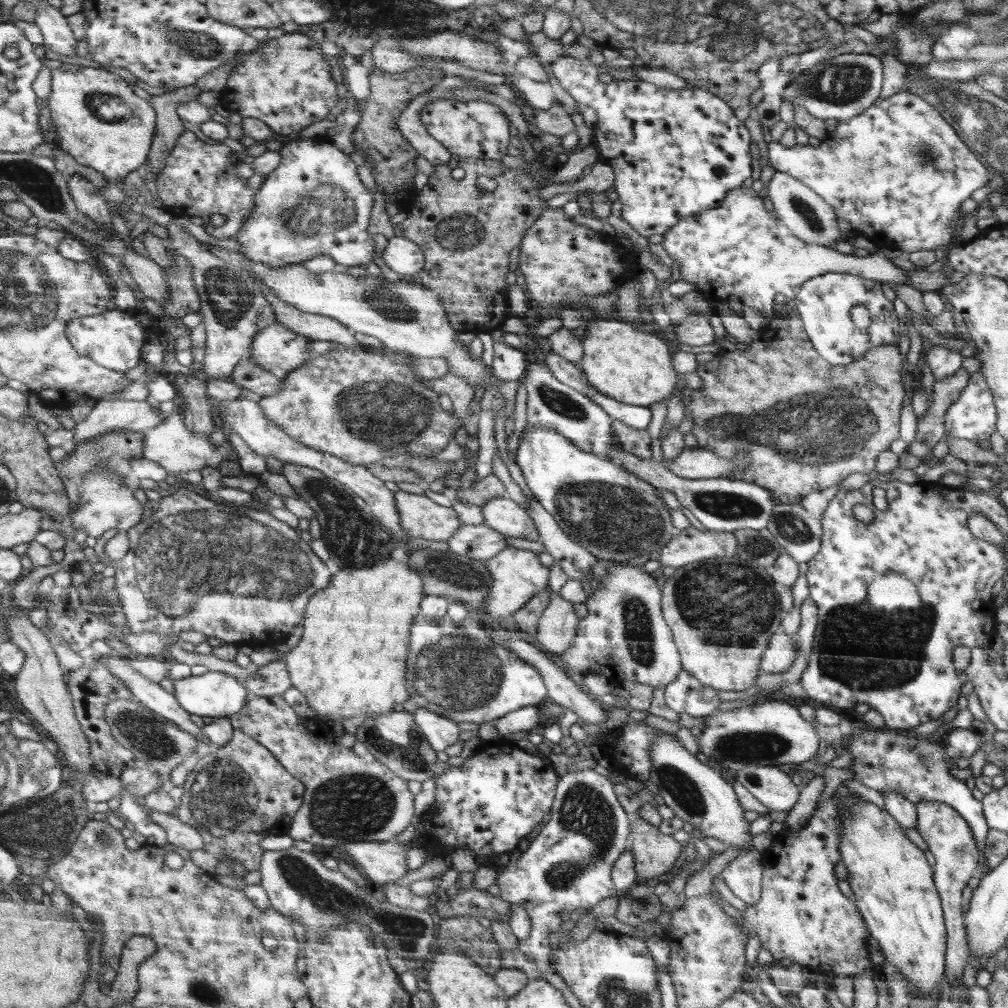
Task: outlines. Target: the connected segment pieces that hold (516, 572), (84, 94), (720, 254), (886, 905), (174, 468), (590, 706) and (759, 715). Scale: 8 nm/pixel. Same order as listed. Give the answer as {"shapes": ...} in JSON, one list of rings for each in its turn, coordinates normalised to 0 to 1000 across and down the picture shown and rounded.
{"shapes":[[[[505,542],[498,548],[494,548],[490,554],[480,556],[480,561],[488,568],[488,575],[490,575],[486,589],[480,595],[480,602],[477,603],[483,609],[483,616],[487,612],[497,611],[500,613],[504,612],[504,609],[511,609],[535,587],[542,586],[544,583],[546,563],[538,561],[534,550],[527,546]]],[[[62,66],[56,69],[52,69],[52,86],[53,91],[48,97],[48,106],[52,108],[53,121],[56,122],[56,128],[60,132],[60,138],[58,144],[60,144],[63,149],[70,153],[77,162],[89,165],[95,168],[97,171],[101,172],[105,181],[107,183],[116,183],[118,185],[123,185],[125,175],[133,169],[141,169],[143,161],[148,159],[148,155],[152,148],[152,143],[154,141],[155,132],[158,129],[158,111],[155,109],[154,104],[150,102],[150,99],[139,97],[135,91],[131,88],[127,79],[124,79],[116,72],[111,72],[105,68],[93,67],[93,66]]],[[[744,184],[722,190],[712,206],[690,210],[681,218],[675,218],[666,229],[659,232],[656,242],[659,250],[670,260],[671,275],[689,283],[687,284],[688,290],[698,294],[703,301],[721,299],[721,301],[728,300],[735,301],[737,304],[746,304],[762,317],[768,313],[770,292],[776,292],[781,297],[788,297],[790,293],[793,293],[799,281],[821,270],[844,271],[857,277],[873,278],[890,284],[902,282],[900,271],[887,263],[873,249],[864,254],[853,255],[835,252],[826,246],[813,242],[802,242],[794,238],[784,230],[780,223],[770,218],[758,206],[756,196],[746,188]]],[[[841,790],[837,792],[837,799],[833,800],[833,813],[836,815],[836,833],[833,835],[833,848],[835,848],[835,855],[839,858],[841,863],[841,869],[839,873],[847,886],[847,892],[849,892],[849,897],[852,898],[853,905],[857,908],[857,913],[860,913],[861,921],[864,923],[865,931],[871,935],[873,938],[873,944],[877,948],[877,956],[886,957],[889,963],[901,974],[901,979],[903,983],[911,982],[915,988],[927,984],[927,982],[932,982],[935,979],[936,972],[938,969],[938,964],[939,963],[939,919],[937,919],[937,911],[935,911],[935,900],[933,897],[933,889],[931,889],[931,882],[927,881],[927,875],[925,875],[925,861],[923,857],[919,855],[917,851],[917,845],[913,841],[903,835],[899,830],[896,820],[888,814],[888,811],[881,807],[879,804],[875,804],[869,798],[854,792],[849,792],[849,790]]],[[[170,412],[165,415],[165,418],[159,423],[143,430],[143,453],[159,458],[161,462],[165,463],[172,471],[176,472],[178,469],[185,469],[188,466],[195,466],[200,468],[204,463],[218,464],[218,460],[222,456],[230,456],[234,454],[234,447],[229,443],[226,448],[220,448],[210,440],[209,433],[198,433],[192,431],[187,421],[185,421],[182,412]]],[[[512,632],[504,636],[504,641],[518,655],[523,655],[524,659],[531,660],[538,668],[543,679],[545,695],[552,696],[570,706],[581,719],[598,719],[602,714],[601,702],[596,700],[594,693],[585,694],[584,688],[562,670],[562,665],[554,662],[534,642],[520,634],[512,635]]],[[[764,696],[727,705],[710,705],[700,712],[698,719],[689,726],[693,746],[700,749],[713,763],[732,766],[742,758],[795,759],[804,755],[813,742],[808,718],[798,714],[792,704],[782,696]]]]}

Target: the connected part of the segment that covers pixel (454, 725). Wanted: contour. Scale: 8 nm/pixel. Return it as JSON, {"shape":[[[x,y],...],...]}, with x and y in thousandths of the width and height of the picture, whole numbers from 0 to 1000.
{"shape":[[[415,702],[410,708],[410,714],[433,746],[440,745],[455,735],[455,717],[446,712],[432,708],[423,702]]]}

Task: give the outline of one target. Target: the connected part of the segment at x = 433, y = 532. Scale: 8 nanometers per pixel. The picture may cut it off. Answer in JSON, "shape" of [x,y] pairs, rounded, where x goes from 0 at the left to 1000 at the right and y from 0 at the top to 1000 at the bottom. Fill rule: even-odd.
{"shape":[[[391,489],[397,523],[408,533],[442,538],[459,522],[448,503],[438,502],[422,491]]]}

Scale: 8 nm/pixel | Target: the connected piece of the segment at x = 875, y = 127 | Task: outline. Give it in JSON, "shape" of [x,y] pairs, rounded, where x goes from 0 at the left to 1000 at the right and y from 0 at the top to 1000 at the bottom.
{"shape":[[[897,87],[847,118],[832,119],[813,145],[791,143],[782,147],[768,140],[761,145],[762,159],[769,169],[784,173],[813,192],[825,204],[830,215],[845,223],[848,232],[873,238],[899,251],[942,247],[942,240],[950,233],[948,222],[958,216],[952,211],[954,200],[981,181],[976,163],[960,149],[961,145],[952,139],[928,104]]]}

